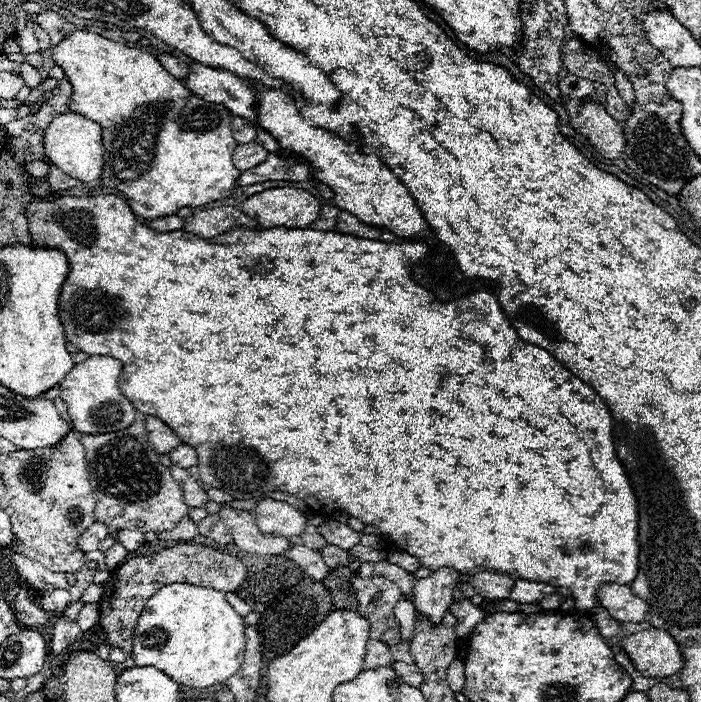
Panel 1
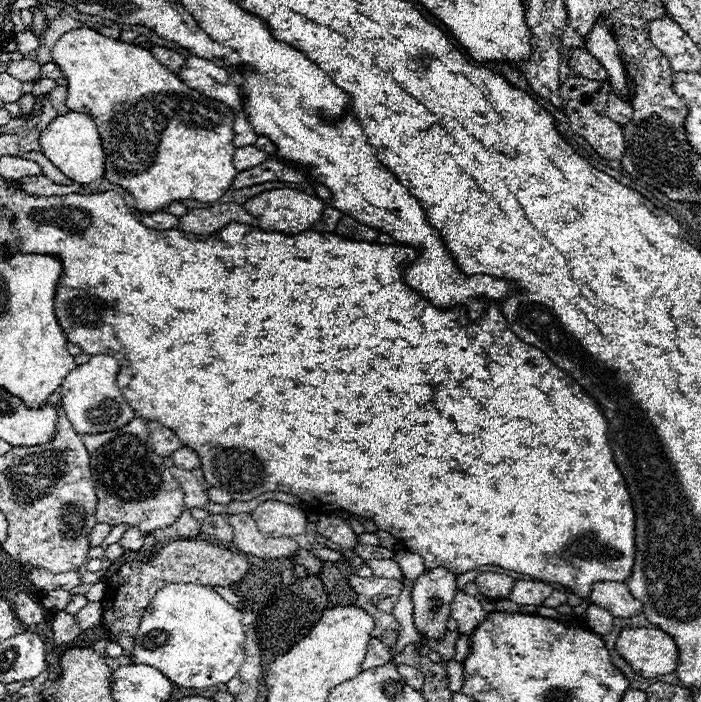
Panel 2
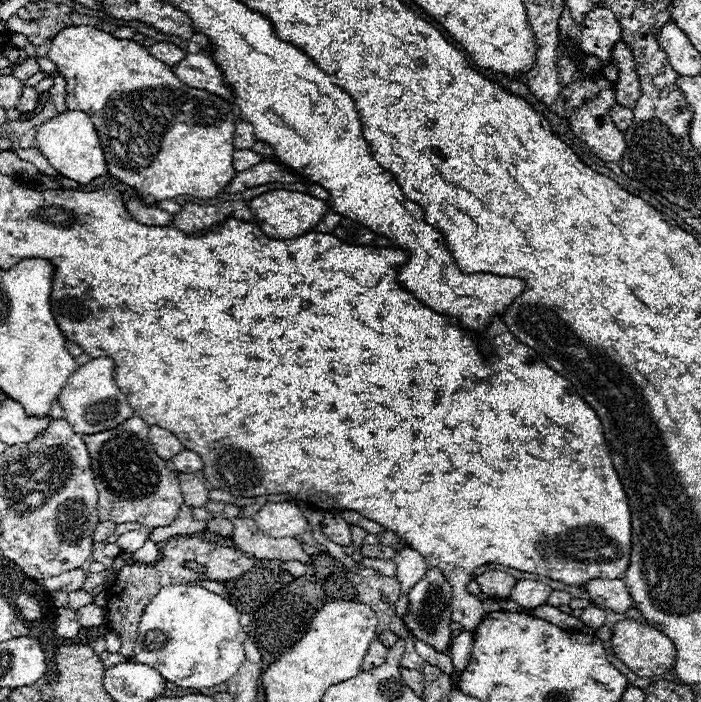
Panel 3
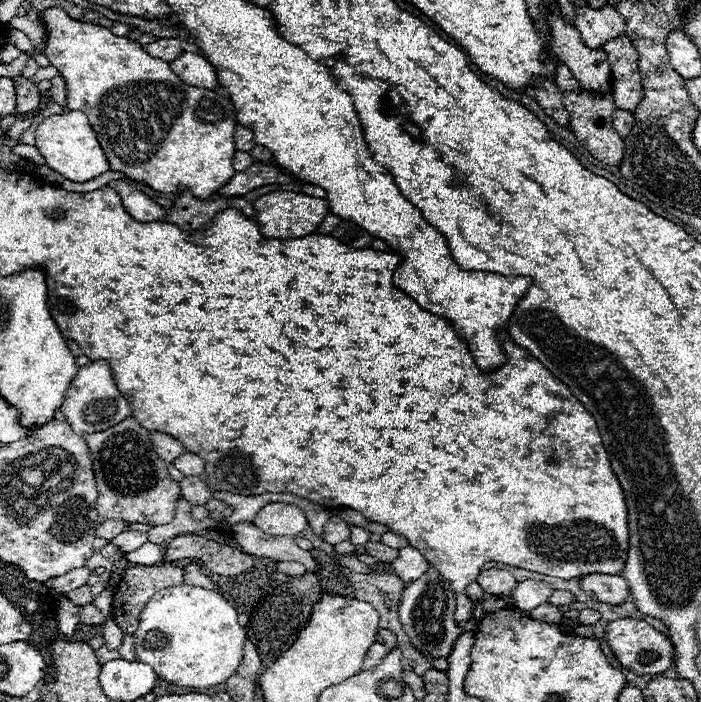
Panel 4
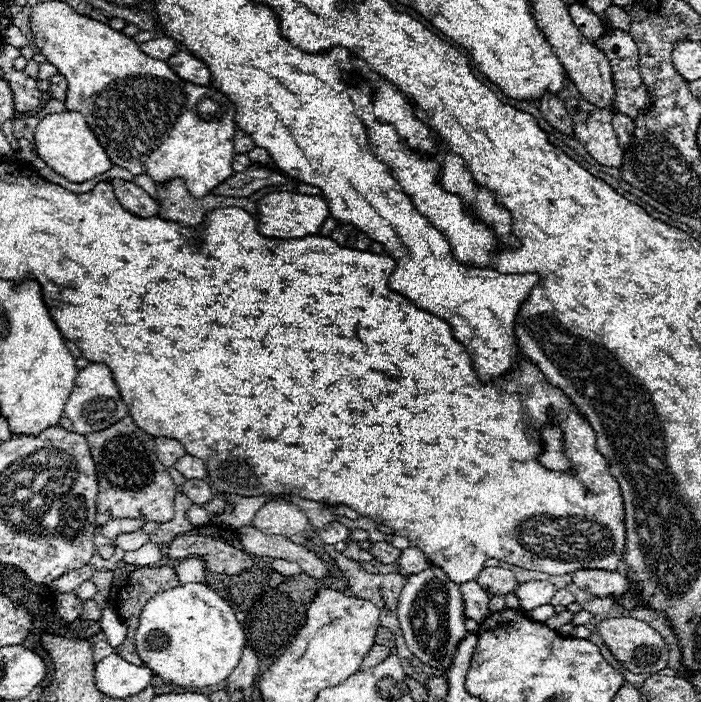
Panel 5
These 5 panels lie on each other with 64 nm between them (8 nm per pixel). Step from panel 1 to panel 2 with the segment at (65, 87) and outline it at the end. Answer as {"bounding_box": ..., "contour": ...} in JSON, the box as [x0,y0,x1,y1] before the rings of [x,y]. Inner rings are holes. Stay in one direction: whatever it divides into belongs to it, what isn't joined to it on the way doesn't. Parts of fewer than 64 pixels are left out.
{"bounding_box":[50,78,68,114],"contour":[[[58,78],[58,80],[56,80],[56,88],[50,92],[52,106],[56,108],[58,114],[68,112],[68,108],[66,108],[66,96],[68,96],[68,84],[66,84],[66,78]]]}

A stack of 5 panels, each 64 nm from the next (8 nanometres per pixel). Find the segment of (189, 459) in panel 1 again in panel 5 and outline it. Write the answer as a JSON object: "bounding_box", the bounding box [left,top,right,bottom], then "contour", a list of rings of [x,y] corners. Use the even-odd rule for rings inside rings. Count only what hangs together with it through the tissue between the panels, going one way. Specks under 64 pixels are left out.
{"bounding_box":[174,454,208,480],"contour":[[[186,454],[186,456],[182,456],[176,464],[174,464],[174,468],[178,470],[178,472],[182,472],[182,476],[186,478],[186,480],[190,480],[190,478],[200,478],[200,480],[204,480],[208,474],[206,474],[206,464],[202,462],[202,460],[198,460],[196,456],[190,456],[190,454]]]}

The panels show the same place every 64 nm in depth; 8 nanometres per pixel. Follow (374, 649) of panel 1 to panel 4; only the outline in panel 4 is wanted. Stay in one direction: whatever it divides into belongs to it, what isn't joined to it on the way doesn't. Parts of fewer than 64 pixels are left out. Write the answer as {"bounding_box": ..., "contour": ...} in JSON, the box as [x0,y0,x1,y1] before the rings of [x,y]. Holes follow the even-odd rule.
{"bounding_box":[362,642,390,670],"contour":[[[374,642],[374,644],[370,646],[370,650],[368,650],[366,658],[364,658],[362,670],[370,670],[370,668],[378,666],[378,664],[384,660],[384,656],[386,656],[388,652],[390,652],[390,650],[388,650],[384,644],[378,644],[378,642]]]}

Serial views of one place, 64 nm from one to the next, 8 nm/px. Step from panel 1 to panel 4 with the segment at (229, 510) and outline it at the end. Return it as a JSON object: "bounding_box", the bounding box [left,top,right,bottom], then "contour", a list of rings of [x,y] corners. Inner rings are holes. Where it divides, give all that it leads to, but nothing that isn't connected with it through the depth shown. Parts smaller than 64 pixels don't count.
{"bounding_box":[234,522,318,572],"contour":[[[242,522],[234,526],[234,540],[238,542],[240,550],[258,556],[258,558],[272,558],[272,560],[288,560],[288,562],[300,562],[308,572],[316,572],[318,566],[310,552],[302,550],[294,538],[286,536],[268,536],[260,532],[252,522]]]}

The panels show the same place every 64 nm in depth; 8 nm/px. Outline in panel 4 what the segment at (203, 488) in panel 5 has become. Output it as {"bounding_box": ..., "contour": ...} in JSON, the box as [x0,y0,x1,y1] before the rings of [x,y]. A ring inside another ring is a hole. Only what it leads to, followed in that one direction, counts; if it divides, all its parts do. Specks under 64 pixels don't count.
{"bounding_box":[180,476,212,506],"contour":[[[184,476],[180,486],[182,486],[182,498],[186,498],[194,506],[204,506],[212,498],[210,488],[198,476]]]}

